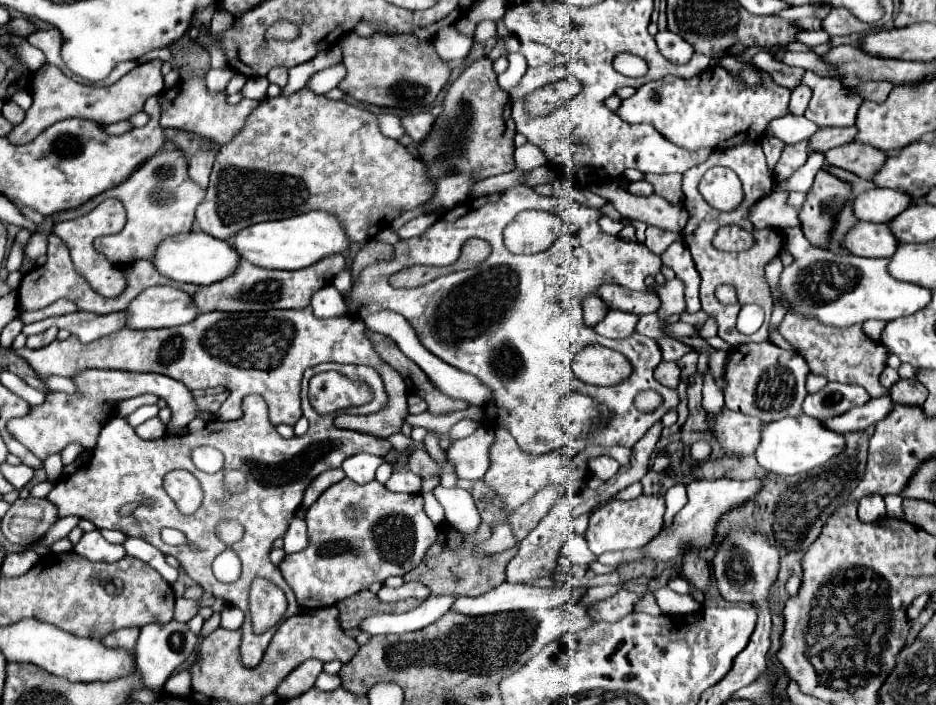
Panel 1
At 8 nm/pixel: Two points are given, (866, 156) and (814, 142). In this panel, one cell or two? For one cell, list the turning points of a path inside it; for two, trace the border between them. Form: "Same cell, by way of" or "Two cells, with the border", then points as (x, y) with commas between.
Two cells, with the border (824, 154), (829, 149), (834, 149), (835, 147), (839, 147), (839, 145), (846, 145), (847, 143), (853, 142), (854, 140)

